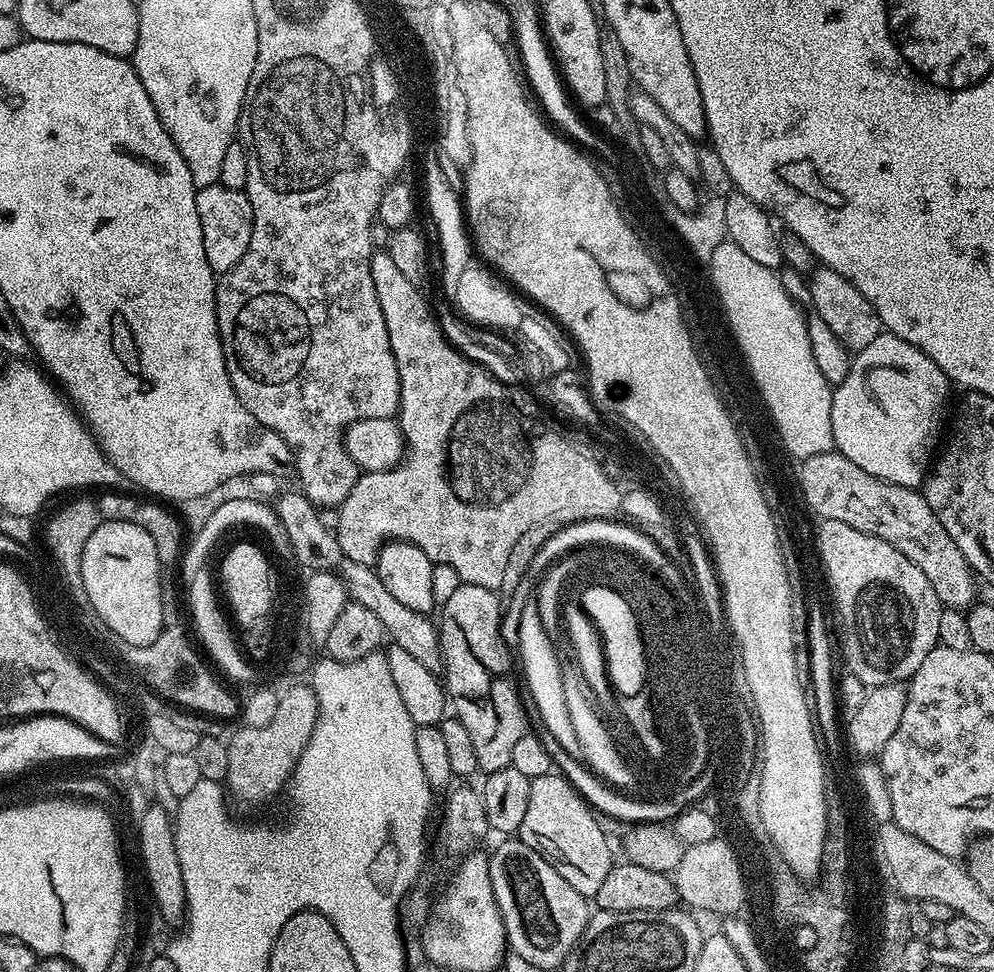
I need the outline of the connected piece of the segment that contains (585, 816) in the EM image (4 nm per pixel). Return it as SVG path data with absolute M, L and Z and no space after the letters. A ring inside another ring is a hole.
M555 771L547 772L542 778L534 778L530 786L530 800L526 814L518 831L518 839L530 850L542 854L578 894L585 898L595 898L599 887L610 874L614 857L608 845L608 836L599 824L597 813L576 788Z

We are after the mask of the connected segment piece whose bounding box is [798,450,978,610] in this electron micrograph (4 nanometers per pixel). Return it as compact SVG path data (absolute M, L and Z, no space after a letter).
M835 450L803 457L801 464L804 465L800 468L799 495L808 492L808 497L803 499L803 503L806 504L812 500L812 504L816 504L816 508L820 508L820 513L824 512L820 518L821 521L836 516L834 522L846 522L846 526L854 526L854 530L862 530L866 534L890 542L890 546L894 546L894 550L898 550L903 556L910 558L910 562L914 562L914 566L918 566L918 570L922 570L922 574L926 574L926 578L930 578L930 586L934 586L934 594L938 594L944 608L967 610L977 603L977 577L966 562L962 550L958 550L958 546L954 546L950 534L946 534L946 526L942 526L942 522L938 522L938 514L934 514L934 510L930 510L930 502L926 502L923 491L906 486L894 486L882 478L874 478L874 474L866 474L866 470L854 466L854 462L850 462L850 458L846 458L841 452Z

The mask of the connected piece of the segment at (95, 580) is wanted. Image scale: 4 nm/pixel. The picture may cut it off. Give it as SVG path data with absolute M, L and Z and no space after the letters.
M105 520L90 534L86 550L82 550L80 571L86 594L94 610L118 637L134 646L145 648L163 630L162 598L160 597L160 563L154 538L131 522Z

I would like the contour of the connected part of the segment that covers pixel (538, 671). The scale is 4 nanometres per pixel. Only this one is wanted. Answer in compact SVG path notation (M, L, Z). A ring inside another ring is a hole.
M530 598L522 609L522 618L519 619L518 627L518 644L515 646L515 651L520 653L520 660L518 656L519 671L520 668L524 671L522 683L530 686L530 695L534 697L534 702L538 705L538 711L542 713L542 718L550 729L550 734L554 734L554 739L562 745L562 750L566 750L566 754L570 754L575 760L584 760L584 751L578 742L578 734L574 734L574 722L570 722L570 706L566 706L566 696L569 689L564 686L566 685L564 668L550 642L546 626L542 626L542 614L538 610L535 599Z

